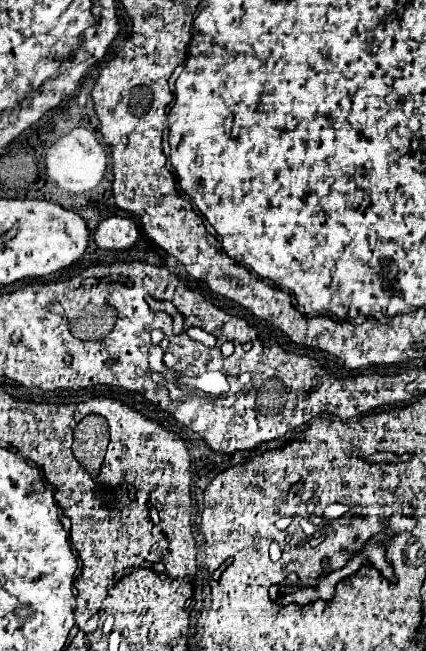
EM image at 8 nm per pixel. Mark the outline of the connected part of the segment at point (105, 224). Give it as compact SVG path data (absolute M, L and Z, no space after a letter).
M111 216L97 226L95 244L103 250L131 248L139 240L139 226L133 218Z

